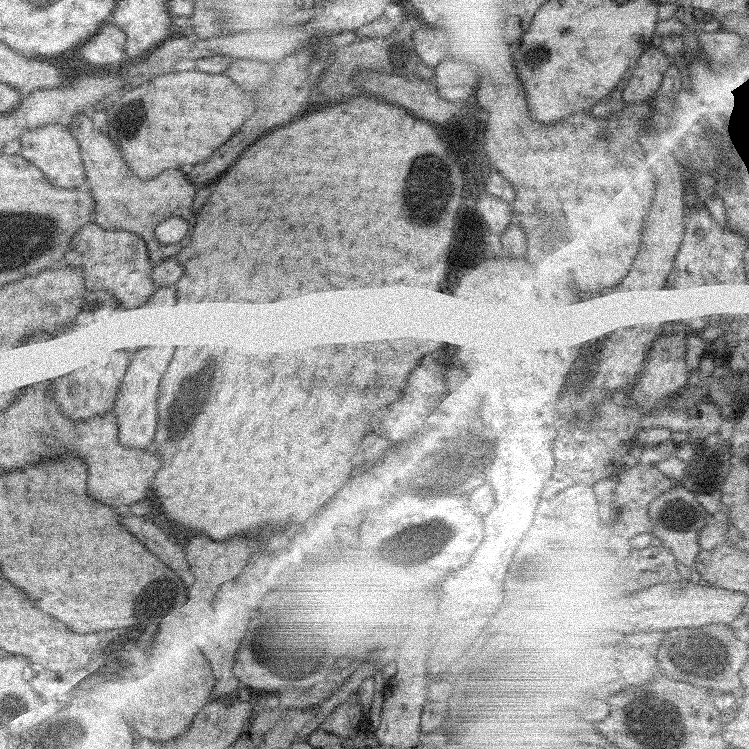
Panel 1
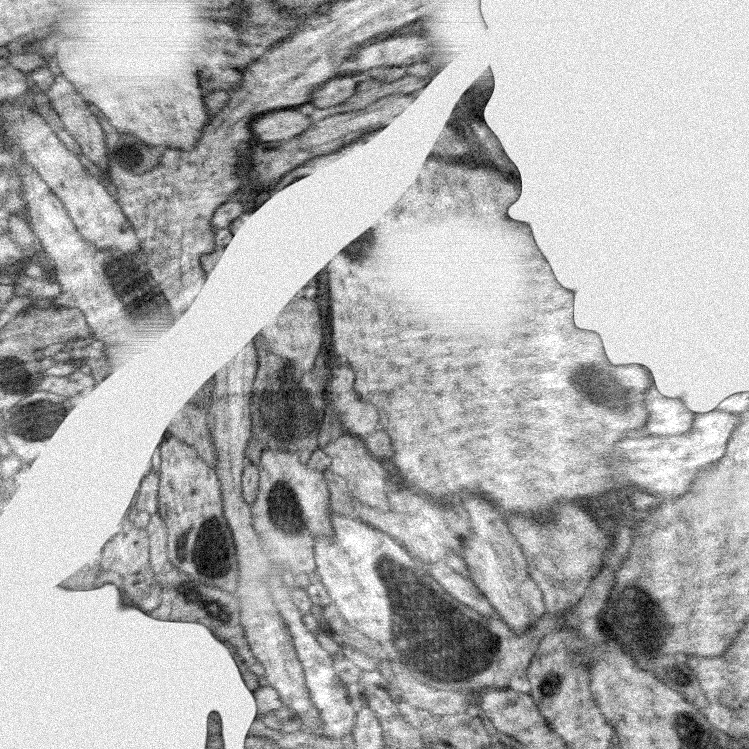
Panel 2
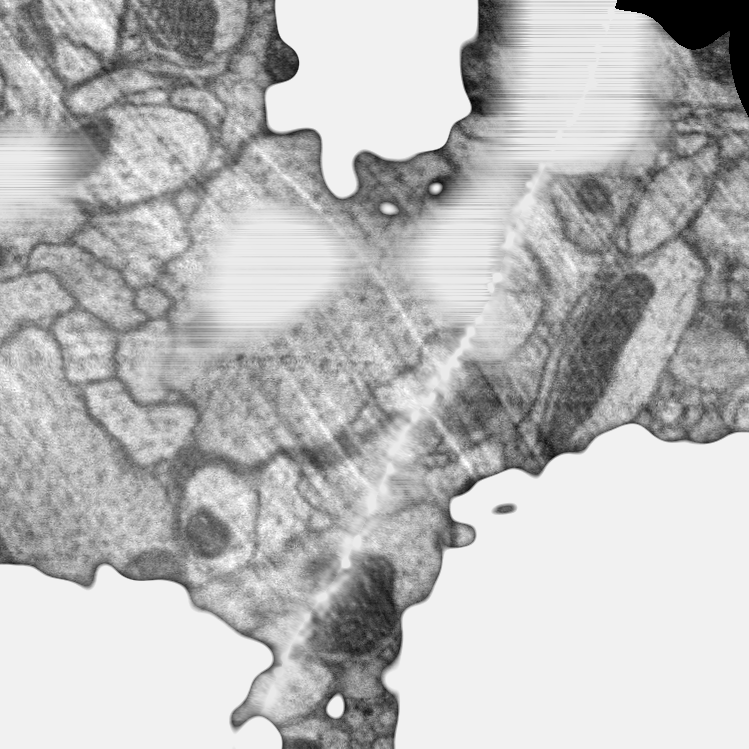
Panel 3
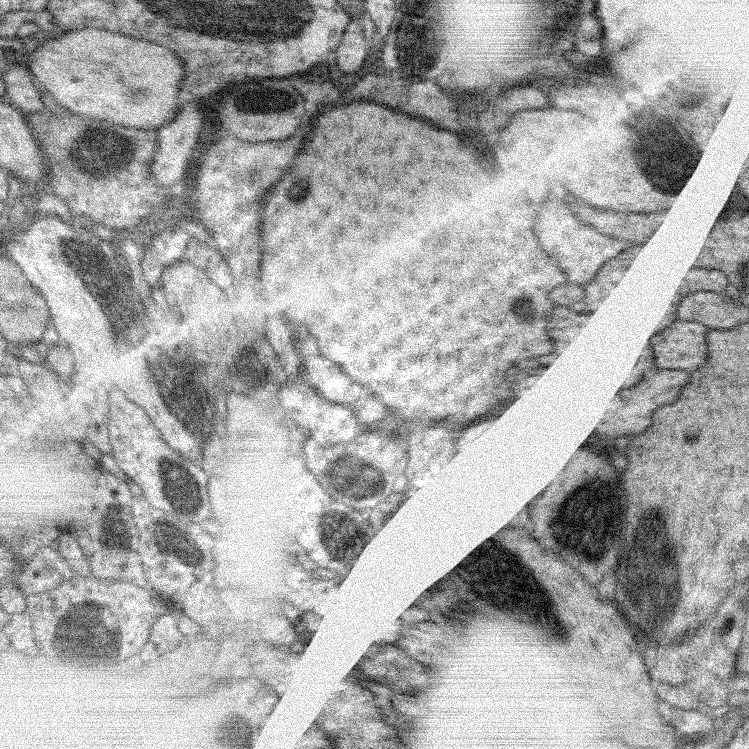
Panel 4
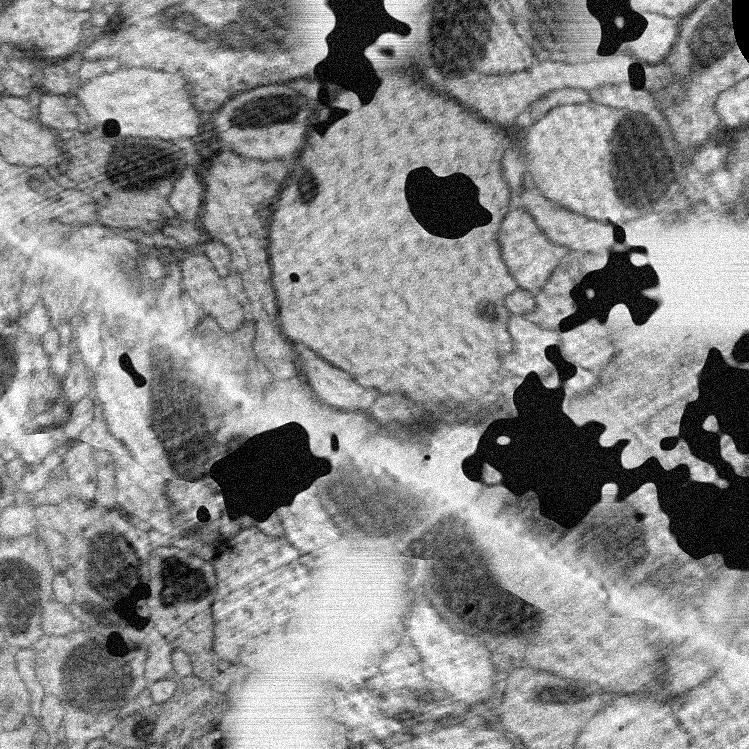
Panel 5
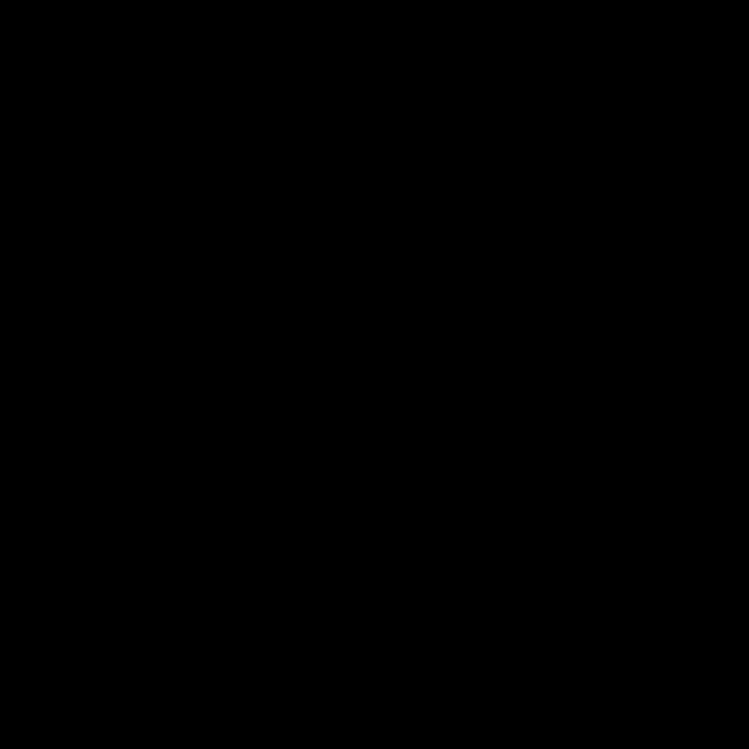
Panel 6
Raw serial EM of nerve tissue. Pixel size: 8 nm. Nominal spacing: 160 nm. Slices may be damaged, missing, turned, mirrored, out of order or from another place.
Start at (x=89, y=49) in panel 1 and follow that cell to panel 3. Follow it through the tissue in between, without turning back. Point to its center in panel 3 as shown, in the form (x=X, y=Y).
(x=74, y=63)

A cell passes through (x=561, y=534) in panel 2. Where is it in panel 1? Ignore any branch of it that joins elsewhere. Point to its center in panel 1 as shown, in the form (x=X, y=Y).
(x=173, y=678)

